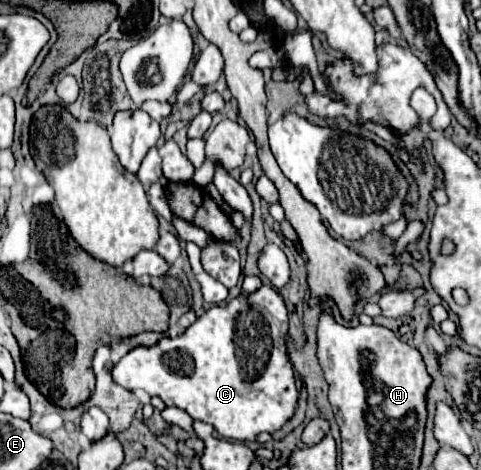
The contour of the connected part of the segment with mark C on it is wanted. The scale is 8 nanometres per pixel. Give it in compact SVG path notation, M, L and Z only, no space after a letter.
M260 285L250 295L240 293L224 305L210 307L178 337L162 337L156 345L134 347L114 365L112 379L132 393L146 391L158 395L168 407L178 407L192 419L212 425L226 439L256 441L262 431L272 433L280 429L296 409L298 389L286 353L286 335L288 311L282 295L274 287Z

